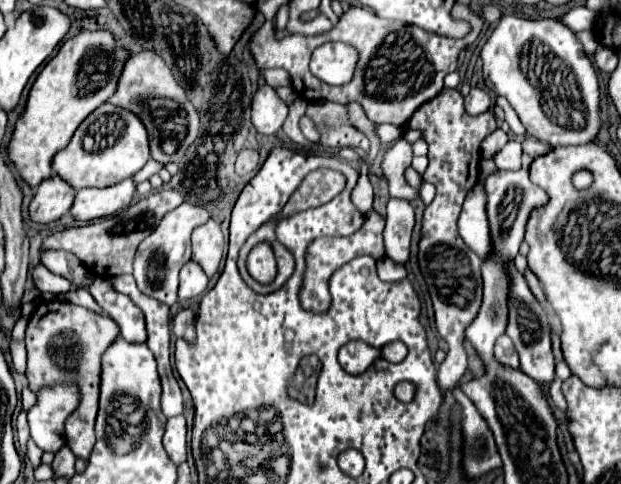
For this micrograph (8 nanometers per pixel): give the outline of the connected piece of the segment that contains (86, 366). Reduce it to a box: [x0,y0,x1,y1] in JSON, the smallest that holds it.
[25,300,117,458]

